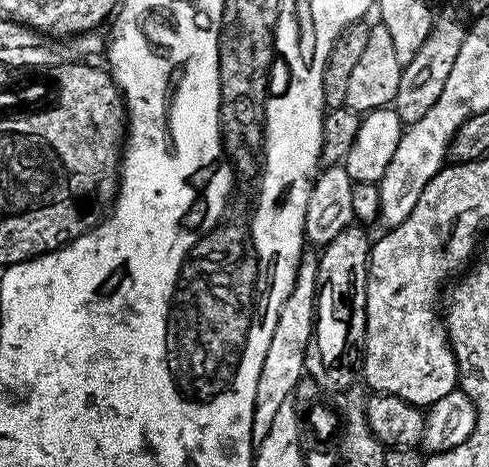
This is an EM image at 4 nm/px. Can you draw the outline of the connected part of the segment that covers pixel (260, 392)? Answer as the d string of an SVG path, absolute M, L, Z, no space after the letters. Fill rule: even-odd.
M302 254L297 280L287 301L283 301L283 309L279 309L279 321L275 321L275 334L271 336L267 357L263 357L263 369L259 369L259 385L255 385L255 409L251 425L254 444L261 443L263 437L267 437L271 421L275 421L275 413L279 413L283 401L291 398L307 371L307 360L311 355L313 341L313 323L317 320L318 256L309 254Z

